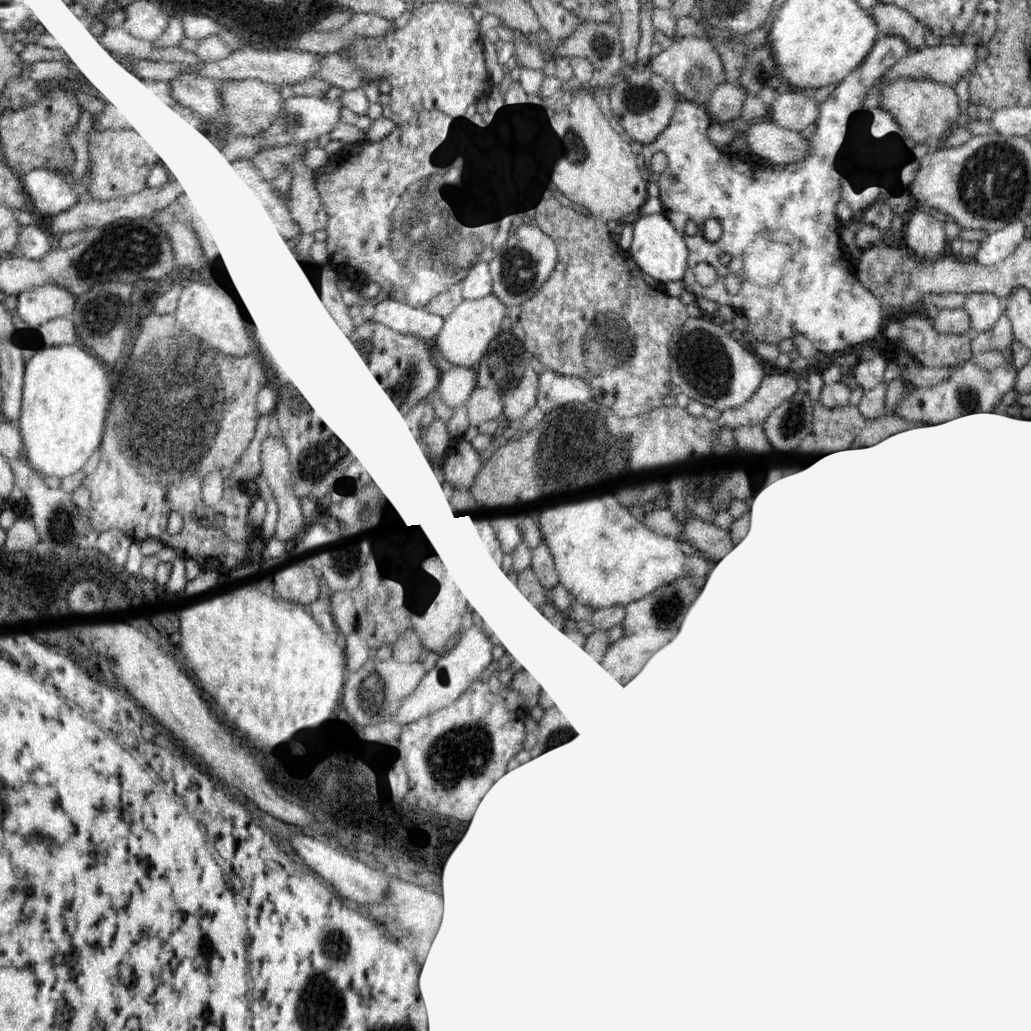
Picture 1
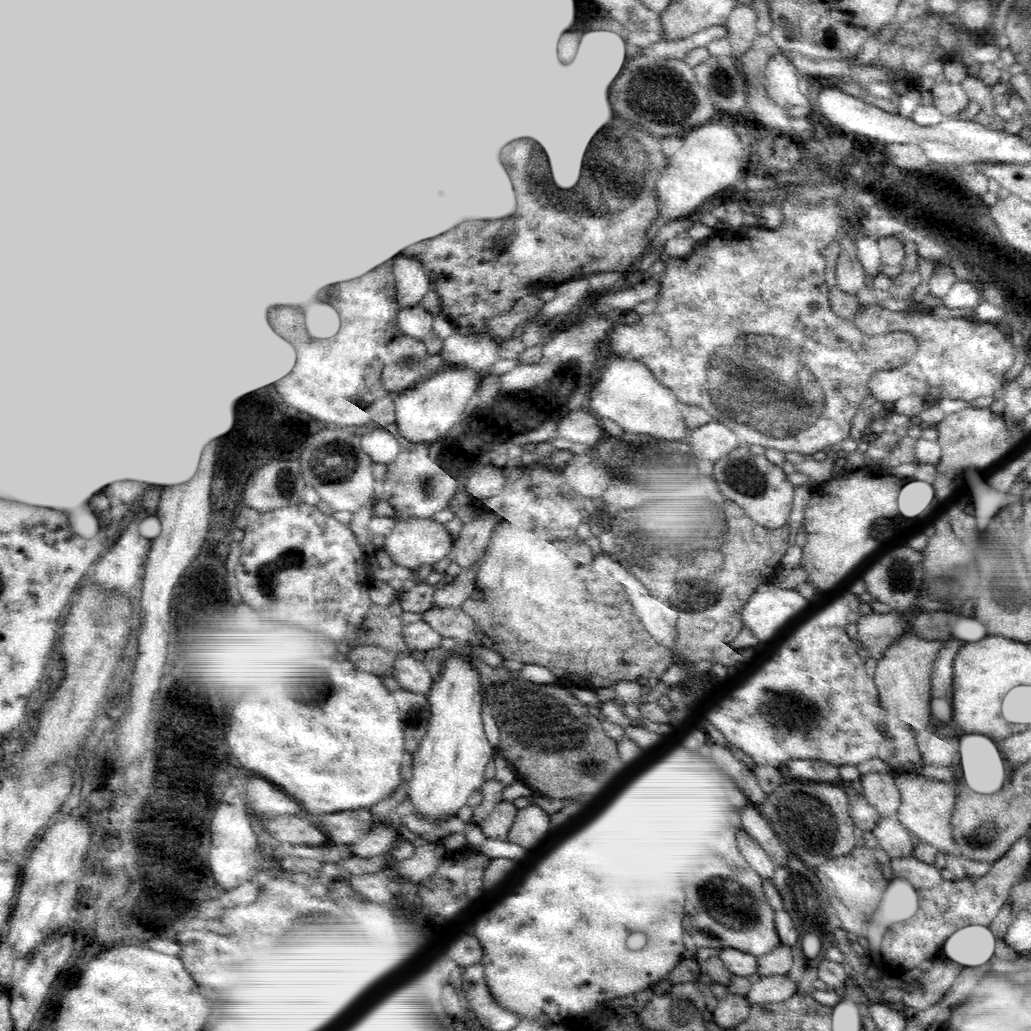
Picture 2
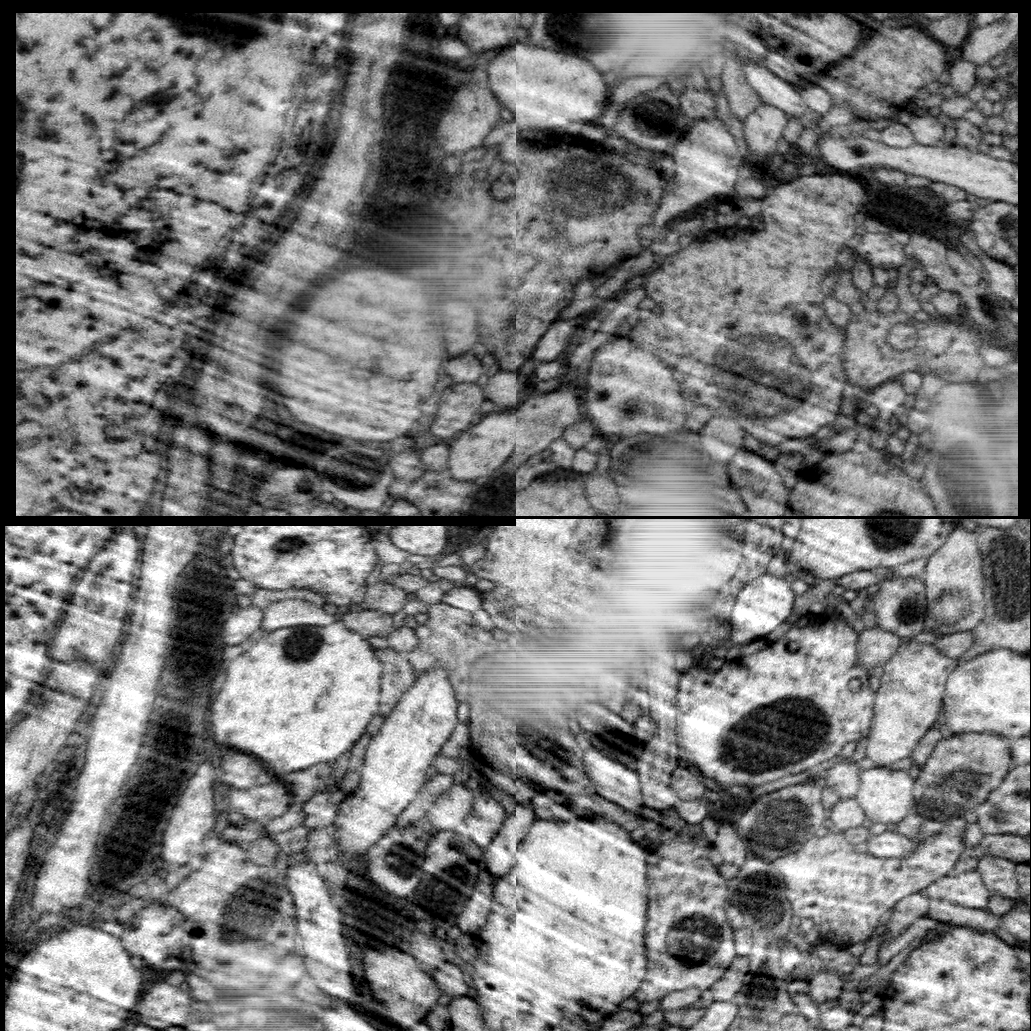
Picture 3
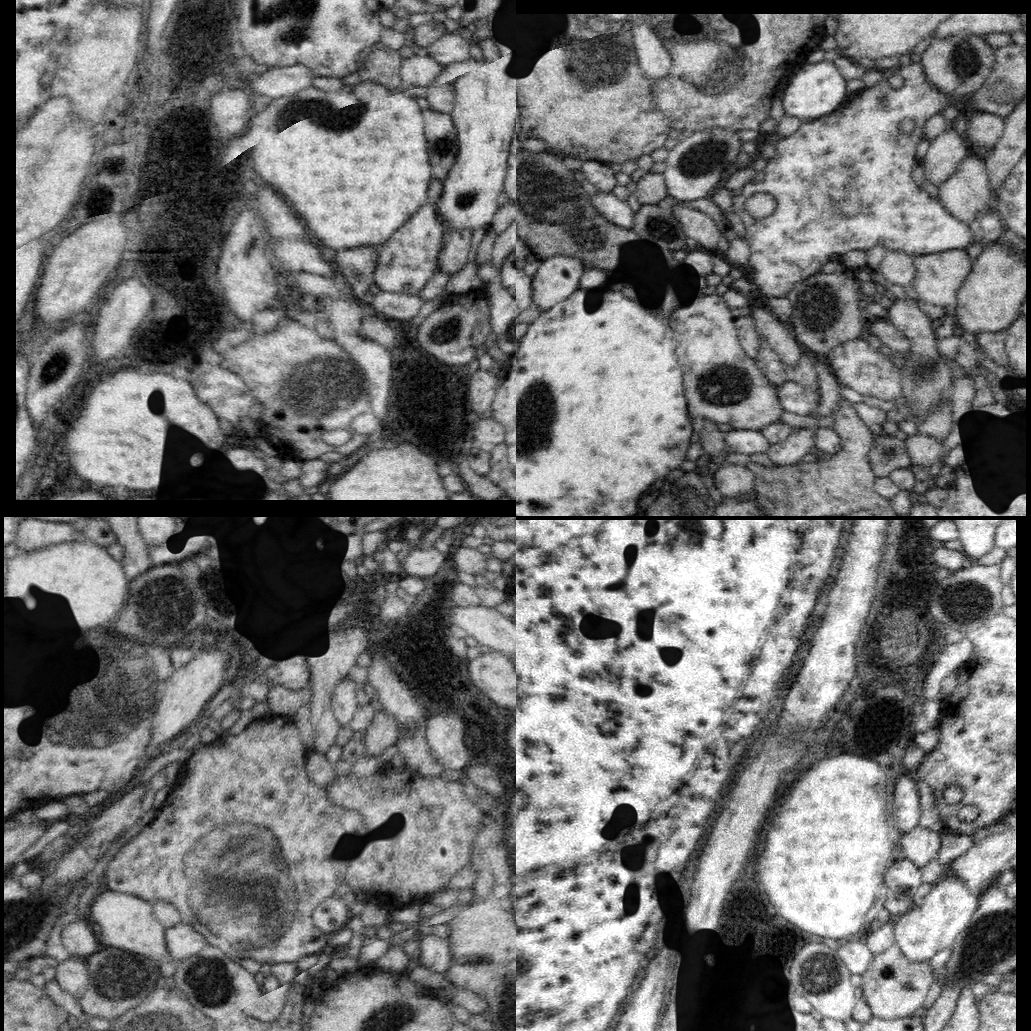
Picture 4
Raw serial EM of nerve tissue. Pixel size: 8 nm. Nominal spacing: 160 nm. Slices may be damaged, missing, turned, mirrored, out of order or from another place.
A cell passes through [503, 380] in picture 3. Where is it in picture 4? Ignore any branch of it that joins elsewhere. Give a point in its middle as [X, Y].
[977, 867]

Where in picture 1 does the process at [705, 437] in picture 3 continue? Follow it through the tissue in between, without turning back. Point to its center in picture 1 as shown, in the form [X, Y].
[478, 282]

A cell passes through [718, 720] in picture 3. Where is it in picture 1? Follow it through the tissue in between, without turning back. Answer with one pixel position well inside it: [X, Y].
[798, 281]

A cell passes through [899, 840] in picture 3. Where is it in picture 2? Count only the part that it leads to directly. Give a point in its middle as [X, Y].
[915, 873]

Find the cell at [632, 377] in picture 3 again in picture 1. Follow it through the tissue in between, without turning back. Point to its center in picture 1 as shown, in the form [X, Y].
[465, 336]

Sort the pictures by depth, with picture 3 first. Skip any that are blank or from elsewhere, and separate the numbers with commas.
3, 2, 4, 1

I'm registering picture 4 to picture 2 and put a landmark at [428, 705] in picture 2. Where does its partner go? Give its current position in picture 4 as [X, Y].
[449, 134]

